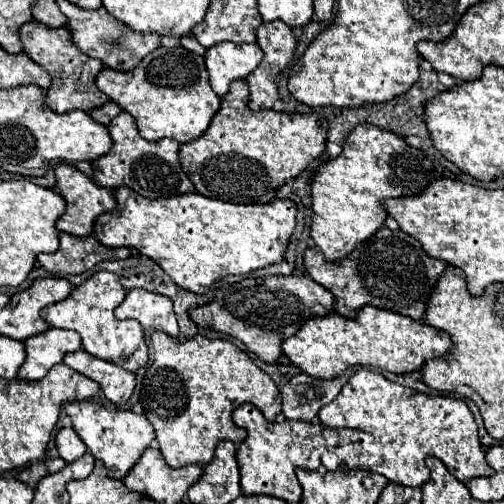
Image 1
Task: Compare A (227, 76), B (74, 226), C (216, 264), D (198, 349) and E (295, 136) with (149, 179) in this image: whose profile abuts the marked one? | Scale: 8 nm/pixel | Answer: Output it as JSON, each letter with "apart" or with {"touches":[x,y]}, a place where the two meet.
{"A":"apart","B":{"touches":[101,185]},"C":{"touches":[151,198]},"D":"apart","E":{"touches":[184,169]}}

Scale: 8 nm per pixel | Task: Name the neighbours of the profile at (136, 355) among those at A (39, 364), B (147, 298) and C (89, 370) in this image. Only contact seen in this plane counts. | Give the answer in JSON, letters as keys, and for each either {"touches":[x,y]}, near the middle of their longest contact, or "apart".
{"A":{"touches":[69,329]},"B":{"touches":[127,318]},"C":{"touches":[108,360]}}

